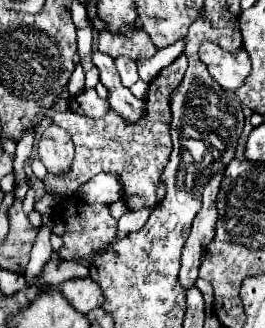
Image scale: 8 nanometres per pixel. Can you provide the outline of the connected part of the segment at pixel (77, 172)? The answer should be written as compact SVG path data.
M180 55L172 65L162 69L156 79L148 87L146 95L146 115L142 121L134 125L126 125L126 121L116 113L108 111L102 119L92 119L86 115L78 115L74 111L66 113L54 113L56 125L64 127L72 135L74 143L74 163L70 165L70 171L66 175L60 175L52 181L52 189L60 195L72 195L82 187L86 181L90 181L94 175L112 171L120 177L122 183L122 195L128 205L128 209L142 209L142 207L156 207L156 183L160 181L160 175L164 167L168 165L172 141L170 141L170 95L178 87L178 83L184 77L184 71L188 67L186 55Z

